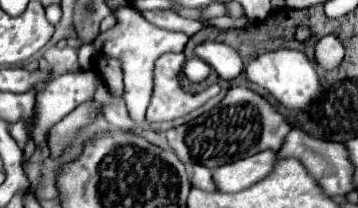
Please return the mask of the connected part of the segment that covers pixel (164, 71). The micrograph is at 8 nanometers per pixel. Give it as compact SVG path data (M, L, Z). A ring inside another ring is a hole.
M162 54L154 64L154 90L146 120L162 122L180 118L220 92L220 86L208 86L200 94L186 94L178 84L178 70L184 64L184 54Z

